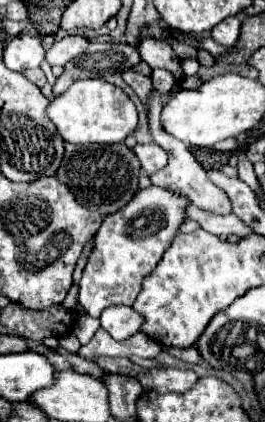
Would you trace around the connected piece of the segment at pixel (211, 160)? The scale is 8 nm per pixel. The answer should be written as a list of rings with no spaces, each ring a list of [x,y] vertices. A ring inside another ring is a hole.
[[[193,148],[191,152],[203,168],[223,168],[231,158],[231,152],[217,152],[213,148]]]

